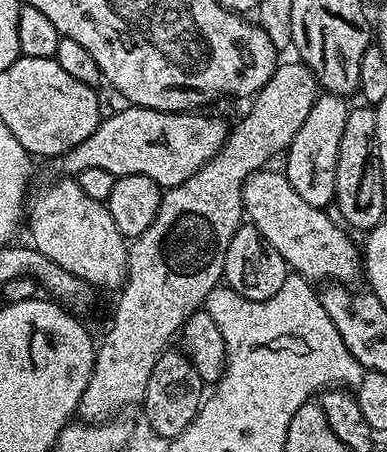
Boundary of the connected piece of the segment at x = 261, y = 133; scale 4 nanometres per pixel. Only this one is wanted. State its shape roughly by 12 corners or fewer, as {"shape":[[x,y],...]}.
{"shape":[[279,62],[226,144],[129,244],[114,324],[78,403],[146,398],[170,338],[224,279],[242,185],[318,100]]}

